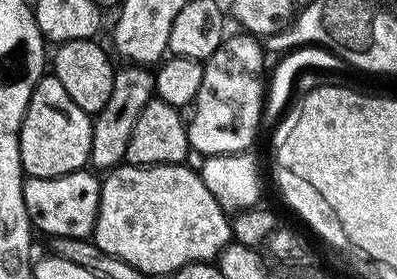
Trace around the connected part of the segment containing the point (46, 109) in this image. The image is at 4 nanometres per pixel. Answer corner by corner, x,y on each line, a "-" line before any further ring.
45,74
34,86
20,127
20,164
29,177
54,178
81,171
92,154
92,121
66,94
55,74

